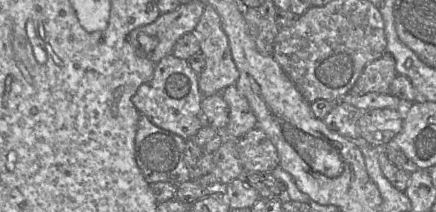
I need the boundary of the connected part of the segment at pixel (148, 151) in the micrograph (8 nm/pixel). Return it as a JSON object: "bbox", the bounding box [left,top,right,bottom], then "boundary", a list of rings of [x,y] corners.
{"bbox":[135,114,191,185],"boundary":[[[140,114],[135,136],[135,159],[149,184],[167,182],[180,185],[191,180],[191,169],[185,162],[185,139],[155,125],[146,115]]]}

